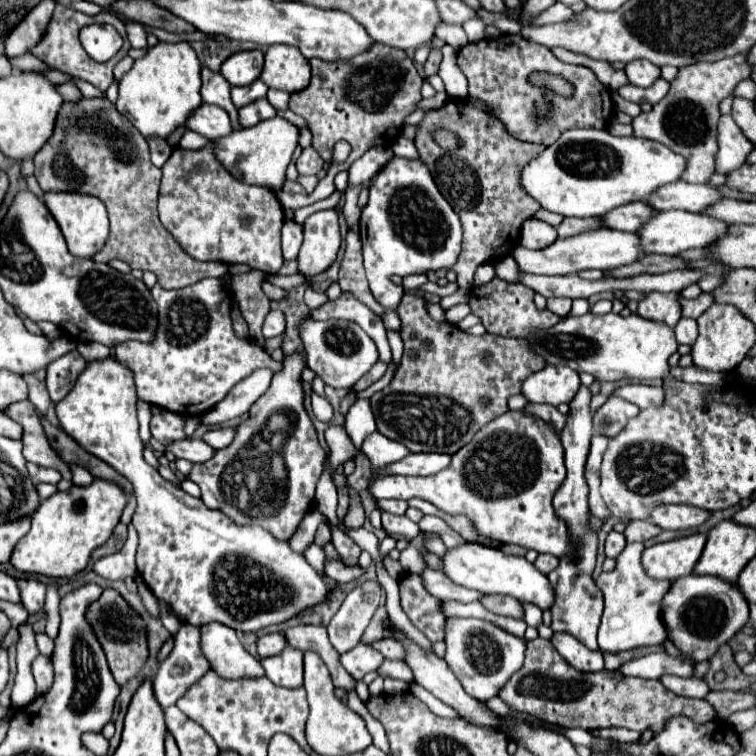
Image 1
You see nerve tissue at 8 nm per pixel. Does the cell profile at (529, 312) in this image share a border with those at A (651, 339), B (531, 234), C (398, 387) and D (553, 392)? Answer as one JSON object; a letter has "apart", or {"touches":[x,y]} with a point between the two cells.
{"A":{"touches":[544,328]},"B":"apart","C":{"touches":[505,335]},"D":"apart"}

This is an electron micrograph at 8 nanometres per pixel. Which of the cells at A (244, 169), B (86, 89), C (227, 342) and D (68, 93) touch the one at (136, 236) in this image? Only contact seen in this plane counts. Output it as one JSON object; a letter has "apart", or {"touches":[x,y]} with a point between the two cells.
{"A":"apart","B":{"touches":[93,96]},"C":{"touches":[188,284]},"D":{"touches":[72,101]}}

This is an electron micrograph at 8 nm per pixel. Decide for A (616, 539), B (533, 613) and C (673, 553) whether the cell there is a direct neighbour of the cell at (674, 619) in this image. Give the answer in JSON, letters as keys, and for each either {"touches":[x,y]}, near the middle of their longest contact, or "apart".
{"A":"apart","B":"apart","C":{"touches":[681,576]}}

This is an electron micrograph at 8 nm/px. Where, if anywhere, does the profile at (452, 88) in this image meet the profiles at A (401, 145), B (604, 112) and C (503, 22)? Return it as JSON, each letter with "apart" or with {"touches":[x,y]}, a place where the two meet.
{"A":"apart","B":{"touches":[462,72]},"C":"apart"}

